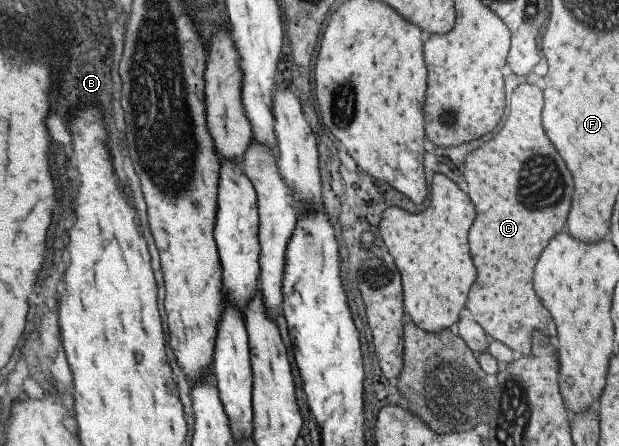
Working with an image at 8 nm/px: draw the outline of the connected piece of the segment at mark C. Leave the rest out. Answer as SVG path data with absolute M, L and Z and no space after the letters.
M520 84L514 88L512 98L508 102L508 114L502 128L496 135L480 148L466 155L462 166L466 193L475 208L475 217L468 230L468 248L476 268L476 282L472 282L465 306L474 322L484 330L490 340L498 340L519 356L527 357L531 351L532 333L542 330L548 336L554 336L554 324L546 308L536 298L530 272L546 242L552 234L560 232L566 220L566 212L570 208L572 194L572 178L566 170L564 162L548 142L542 126L540 126L540 108L542 108L542 92L538 86Z

